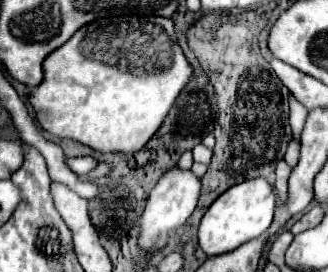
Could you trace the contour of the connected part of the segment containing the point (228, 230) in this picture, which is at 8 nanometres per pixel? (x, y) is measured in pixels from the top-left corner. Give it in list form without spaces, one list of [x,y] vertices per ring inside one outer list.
[[[253,178],[231,186],[205,212],[199,224],[199,246],[207,256],[219,256],[267,232],[277,206],[275,186],[267,178]]]

